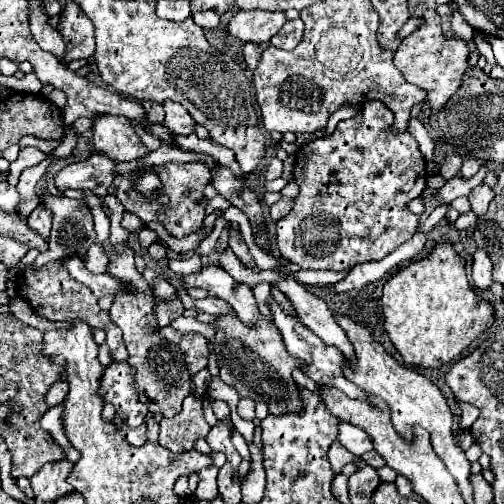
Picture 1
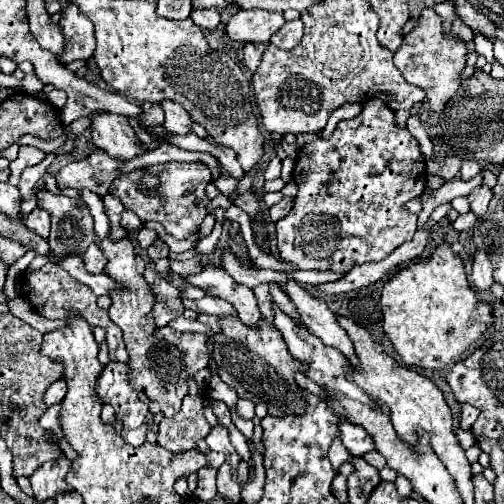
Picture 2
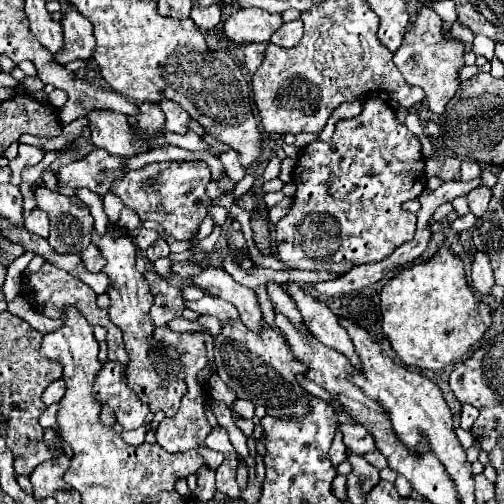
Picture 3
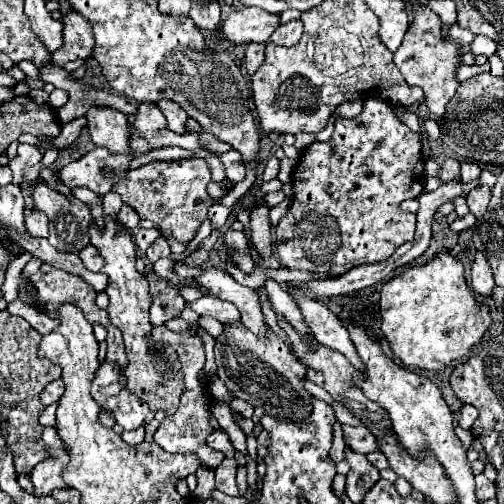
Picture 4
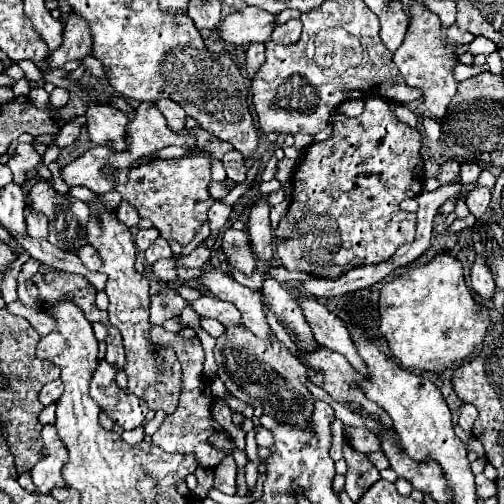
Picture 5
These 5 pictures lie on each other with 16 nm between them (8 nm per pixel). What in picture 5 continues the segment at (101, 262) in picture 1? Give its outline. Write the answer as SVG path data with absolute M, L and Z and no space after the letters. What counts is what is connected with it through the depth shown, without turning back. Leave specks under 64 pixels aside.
M84 244L78 252L76 252L76 256L84 262L84 266L88 268L88 270L98 270L100 268L100 256L98 256L98 252L90 246L90 244Z

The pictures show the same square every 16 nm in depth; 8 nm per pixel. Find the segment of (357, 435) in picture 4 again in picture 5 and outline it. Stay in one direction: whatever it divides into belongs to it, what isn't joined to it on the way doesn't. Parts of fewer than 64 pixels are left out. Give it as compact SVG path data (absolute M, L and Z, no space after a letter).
M346 426L344 428L344 434L348 436L348 440L352 442L352 448L356 448L358 452L362 454L368 454L368 452L376 452L382 448L382 438L366 428L350 428Z

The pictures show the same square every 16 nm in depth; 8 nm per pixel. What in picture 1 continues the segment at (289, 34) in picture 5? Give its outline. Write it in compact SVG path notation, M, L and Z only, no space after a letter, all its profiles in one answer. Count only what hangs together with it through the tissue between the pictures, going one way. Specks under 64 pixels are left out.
M296 19L294 21L287 21L284 24L284 28L272 36L270 44L282 48L282 50L292 50L300 44L304 34L304 23L301 19Z

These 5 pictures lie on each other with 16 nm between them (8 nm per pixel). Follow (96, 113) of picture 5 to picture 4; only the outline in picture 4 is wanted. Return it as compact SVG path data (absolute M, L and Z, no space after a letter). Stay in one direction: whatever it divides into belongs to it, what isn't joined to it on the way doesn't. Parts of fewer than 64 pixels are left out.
M92 106L86 114L88 132L96 146L106 146L110 152L128 152L128 118L114 108Z

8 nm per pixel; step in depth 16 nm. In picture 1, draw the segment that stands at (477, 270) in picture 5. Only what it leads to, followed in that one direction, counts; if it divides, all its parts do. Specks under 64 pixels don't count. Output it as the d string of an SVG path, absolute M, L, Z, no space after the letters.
M476 250L474 264L472 264L472 282L478 290L490 290L492 280L492 262L484 250Z

